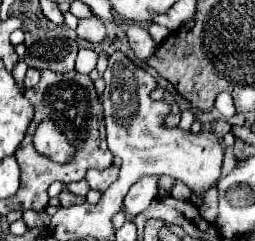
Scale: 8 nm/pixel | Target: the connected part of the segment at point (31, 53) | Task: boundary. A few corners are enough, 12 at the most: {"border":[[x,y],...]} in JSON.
{"border":[[48,37],[28,47],[24,61],[34,69],[68,73],[78,43]]}

